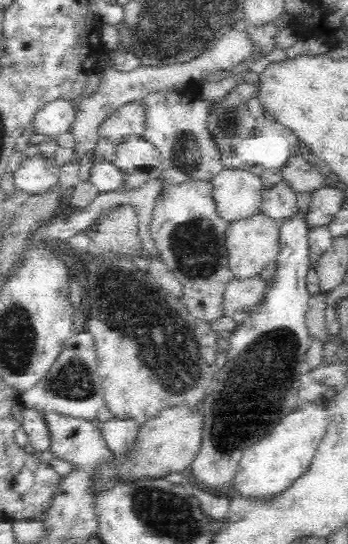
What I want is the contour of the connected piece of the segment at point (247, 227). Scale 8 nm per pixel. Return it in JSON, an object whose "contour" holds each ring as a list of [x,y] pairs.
{"contour":[[[258,213],[232,221],[226,229],[225,238],[230,270],[235,277],[250,278],[260,275],[268,263],[276,261],[279,253],[279,222],[264,213]]]}

